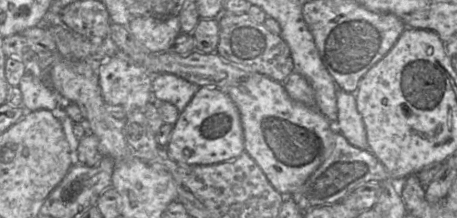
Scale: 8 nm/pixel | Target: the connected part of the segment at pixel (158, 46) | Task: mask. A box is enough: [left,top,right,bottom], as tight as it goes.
[127,16,181,53]

